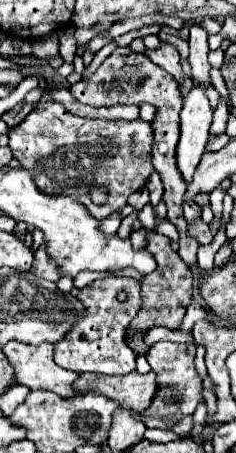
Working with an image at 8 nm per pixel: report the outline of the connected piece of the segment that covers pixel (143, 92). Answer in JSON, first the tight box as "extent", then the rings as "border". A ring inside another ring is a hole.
{"extent":[70,47,200,269],"border":[[[118,47],[110,57],[106,57],[106,61],[98,67],[98,71],[90,79],[74,83],[70,87],[70,93],[80,103],[86,103],[86,105],[92,105],[92,107],[132,105],[132,103],[142,103],[142,101],[148,101],[156,107],[156,117],[151,123],[154,133],[152,165],[160,173],[160,179],[162,179],[162,185],[164,185],[162,199],[168,207],[168,219],[178,227],[178,255],[190,269],[194,269],[196,251],[198,251],[200,243],[186,235],[186,219],[180,215],[182,195],[186,191],[186,181],[184,181],[184,177],[182,177],[182,173],[178,171],[178,165],[176,165],[176,145],[178,145],[178,137],[180,137],[178,115],[180,115],[180,109],[182,109],[182,97],[180,97],[180,91],[178,91],[178,81],[170,73],[166,73],[162,67],[152,63],[144,53],[136,53],[130,47]]]}

